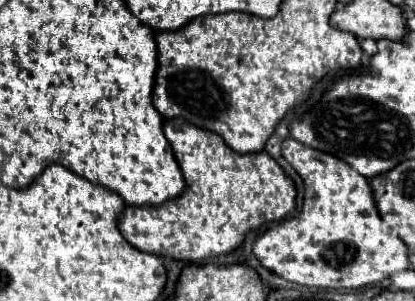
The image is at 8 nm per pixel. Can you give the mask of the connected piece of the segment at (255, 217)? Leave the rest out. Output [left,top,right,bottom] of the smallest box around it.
[119,118,297,262]

